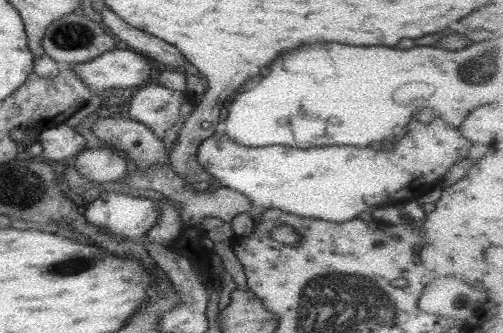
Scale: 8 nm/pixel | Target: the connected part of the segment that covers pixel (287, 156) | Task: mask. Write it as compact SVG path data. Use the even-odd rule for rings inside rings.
M418 111L418 115L414 115L414 119L410 119L406 133L400 141L394 143L392 151L374 151L370 147L318 147L318 149L292 149L292 147L244 147L234 143L230 137L223 133L222 128L214 132L210 137L199 143L196 162L204 168L206 173L214 177L216 186L227 187L238 193L242 193L244 197L250 199L250 205L254 210L278 209L278 211L286 211L298 217L312 217L312 219L326 219L326 221L350 221L354 219L358 213L362 211L372 211L380 205L386 203L396 203L400 199L404 201L415 200L420 193L428 193L434 186L440 185L438 181L442 180L442 175L460 159L464 159L468 155L468 147L470 143L444 120L438 118L432 111ZM350 151L354 157L354 165L352 169L356 169L354 173L364 173L364 175L348 175L350 169Z

